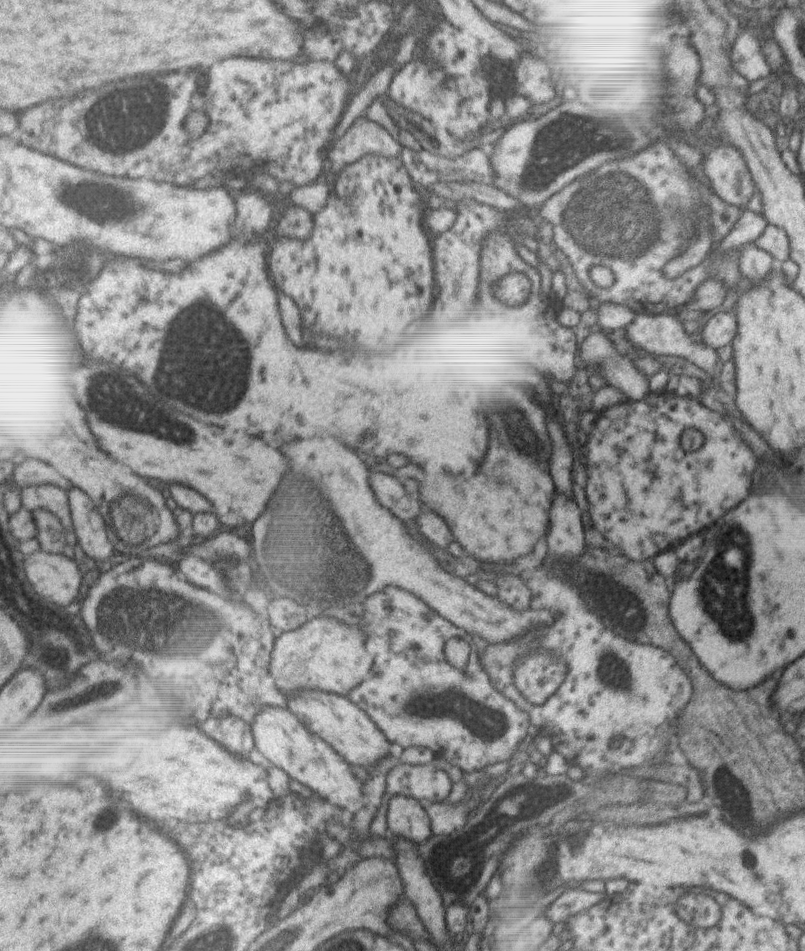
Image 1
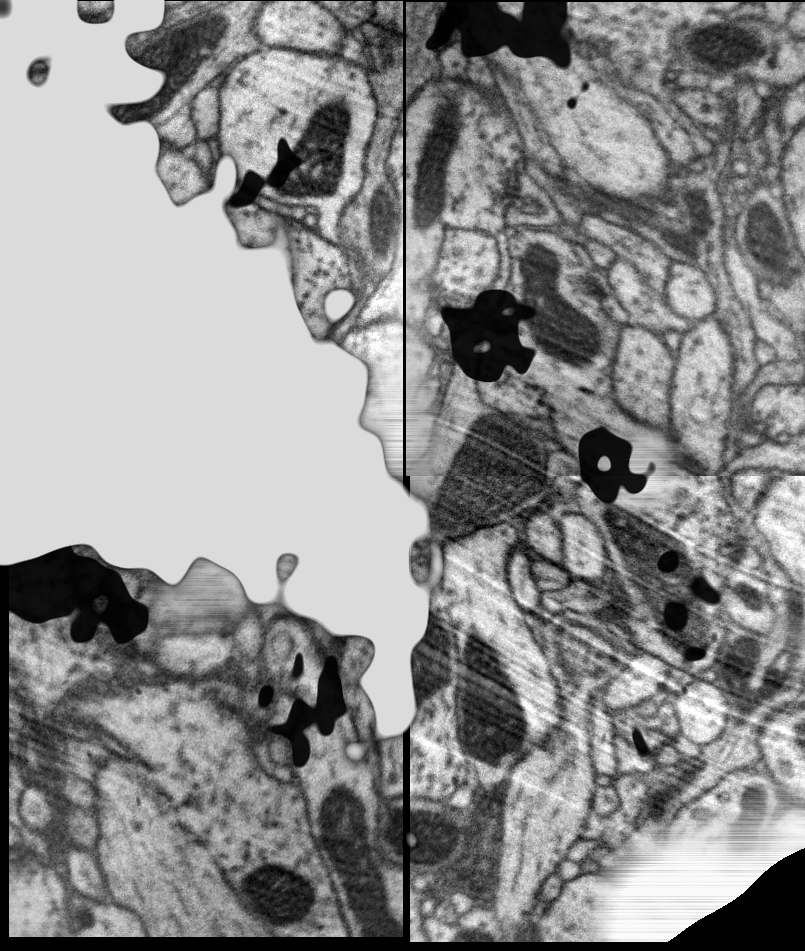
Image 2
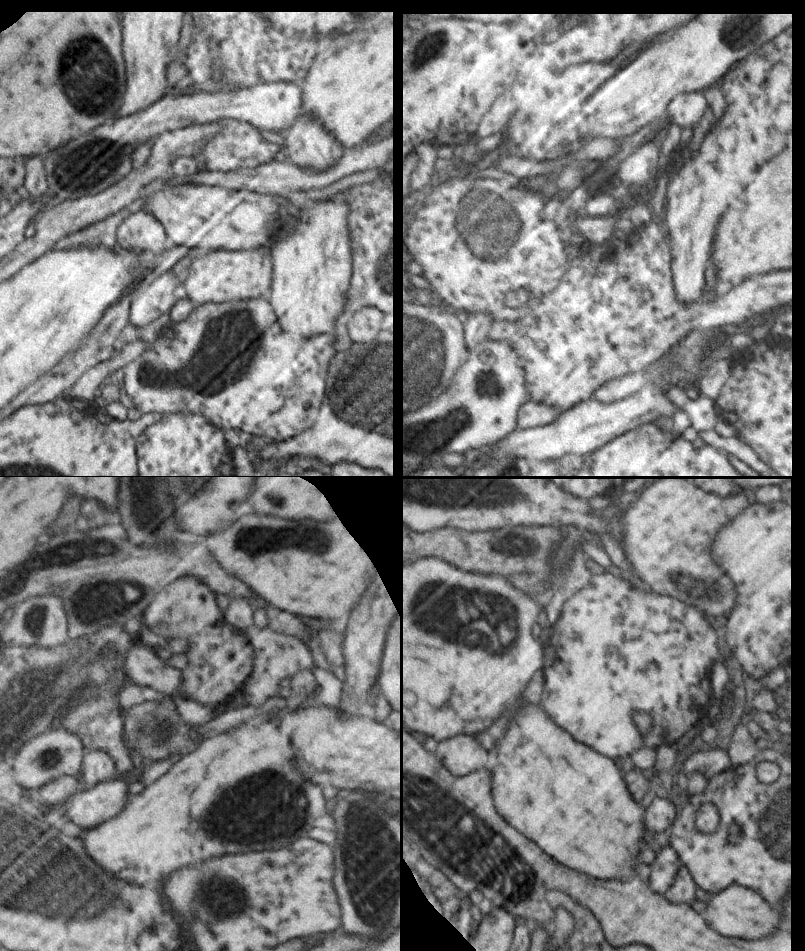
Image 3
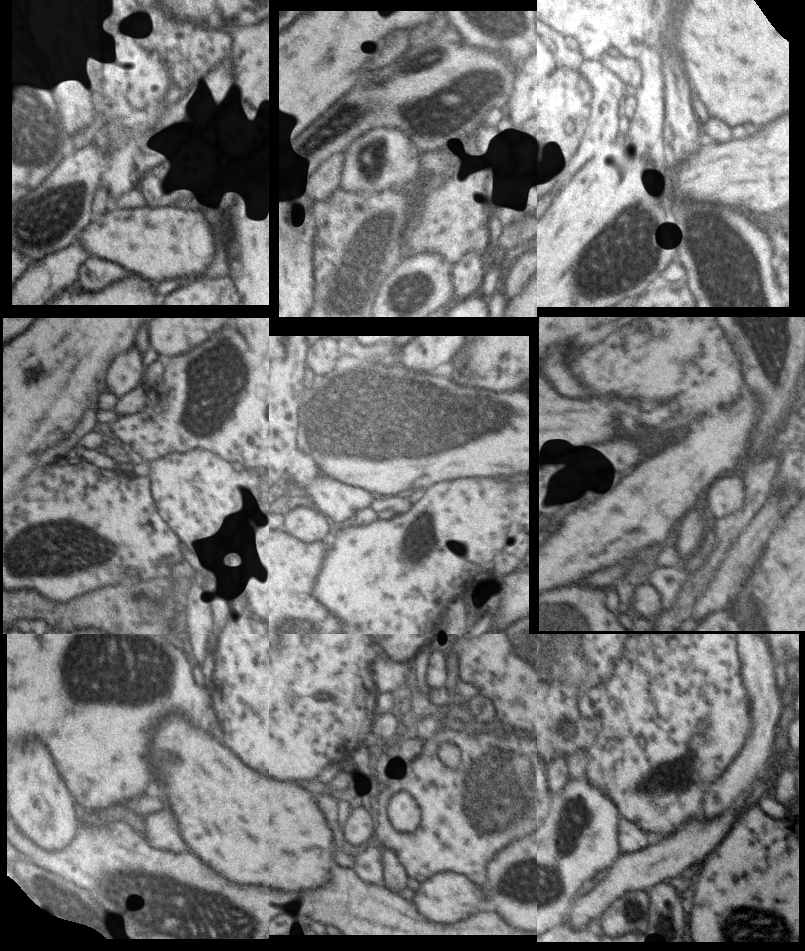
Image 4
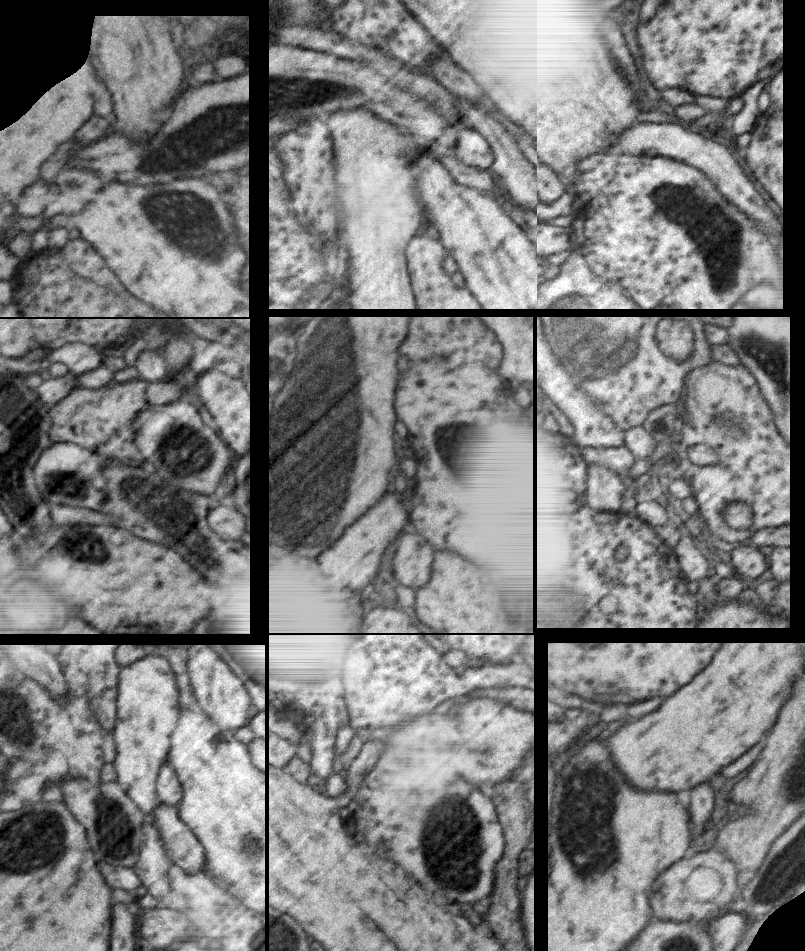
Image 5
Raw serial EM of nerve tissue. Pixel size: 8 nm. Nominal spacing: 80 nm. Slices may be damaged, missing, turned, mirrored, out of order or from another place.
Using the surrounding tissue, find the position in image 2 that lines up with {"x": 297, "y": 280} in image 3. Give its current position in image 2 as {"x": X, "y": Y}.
{"x": 625, "y": 428}

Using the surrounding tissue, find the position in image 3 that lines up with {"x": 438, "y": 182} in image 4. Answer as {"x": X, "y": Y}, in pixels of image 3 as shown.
{"x": 82, "y": 665}

